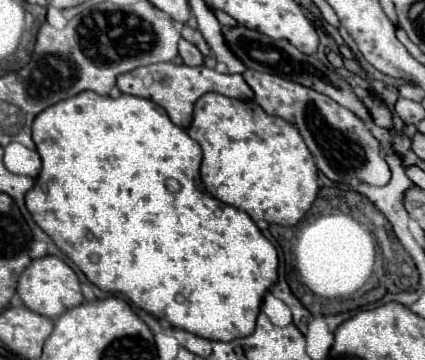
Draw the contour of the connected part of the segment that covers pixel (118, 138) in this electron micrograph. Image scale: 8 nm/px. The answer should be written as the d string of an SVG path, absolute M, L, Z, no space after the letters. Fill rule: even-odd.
M82 91L70 99L58 101L50 107L46 107L40 115L36 115L32 123L32 141L36 143L36 151L42 159L42 171L36 177L36 183L32 191L26 195L26 207L36 221L36 225L50 235L50 239L56 243L56 247L102 291L122 293L126 295L136 307L156 315L158 319L166 319L172 327L192 331L194 335L216 339L216 341L232 341L244 335L250 335L256 325L256 317L260 313L262 297L270 287L276 283L276 269L278 269L278 253L274 245L260 233L256 223L240 209L226 205L212 195L206 193L200 181L200 163L202 163L202 151L200 145L178 125L174 125L168 117L168 113L162 107L156 107L150 99L134 97L134 95L120 95L116 99L102 97L94 91ZM90 255L98 255L100 261L94 263Z

